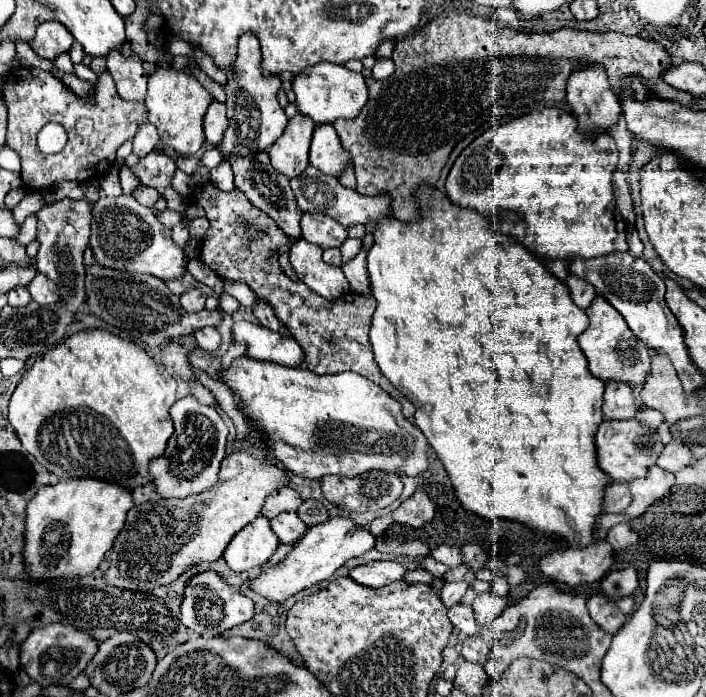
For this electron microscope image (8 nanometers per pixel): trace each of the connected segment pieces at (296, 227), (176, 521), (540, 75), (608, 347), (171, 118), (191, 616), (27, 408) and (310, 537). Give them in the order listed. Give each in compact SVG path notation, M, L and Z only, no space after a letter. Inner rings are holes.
M258 151L254 155L246 155L246 157L242 157L242 155L228 155L226 161L232 165L232 171L234 171L234 177L236 177L236 187L240 191L244 191L244 195L250 199L250 203L254 207L262 209L264 213L268 213L278 223L278 227L282 227L282 231L288 237L300 239L300 217L302 217L302 211L298 209L292 191L274 193L276 189L284 189L282 185L288 185L288 179L286 179L286 175L278 173L272 167L268 153L266 151Z
M250 419L248 425L248 441L264 453L264 459L256 459L240 441L234 441L236 451L224 457L214 487L192 499L158 499L128 511L126 525L110 549L112 563L106 571L106 581L110 585L132 591L152 591L160 585L168 585L186 567L198 561L216 561L230 539L260 515L266 497L276 489L290 485L290 473L274 457L272 447L264 439L264 431Z
M458 11L442 13L434 21L430 21L426 27L422 27L418 33L412 33L412 35L404 37L402 41L398 41L396 47L394 47L394 53L392 53L392 61L396 63L396 71L388 79L384 79L384 81L366 79L370 97L368 97L368 103L362 107L360 115L354 117L354 119L338 119L338 121L334 121L334 129L336 129L338 137L340 137L340 143L342 143L344 151L348 151L350 157L352 157L354 171L356 171L356 193L368 195L368 197L376 197L380 193L388 193L390 199L392 199L390 213L394 213L392 217L396 217L400 221L418 219L418 205L414 201L414 189L422 181L426 181L430 185L436 185L436 181L440 177L440 171L446 165L446 159L448 159L450 151L454 149L454 145L462 137L466 137L472 131L476 131L478 127L484 127L484 131L486 131L486 127L492 129L492 127L498 127L498 125L518 117L518 115L524 115L524 113L528 113L528 107L532 107L536 101L560 101L560 99L564 99L564 95L566 95L566 79L568 79L568 75L570 75L574 65L578 65L578 63L602 63L608 69L610 85L612 85L614 91L618 91L620 79L626 77L626 75L642 75L646 79L658 79L660 75L664 75L672 67L668 51L660 43L656 43L652 39L640 39L640 37L622 35L622 33L592 33L592 31L576 31L576 29L556 29L556 31L550 31L550 33L524 33L524 31L516 31L516 29L504 27L498 21L486 21L482 17L472 17L468 13L458 13Z
M596 295L586 309L586 315L590 317L590 327L578 337L578 343L588 359L590 373L600 377L602 381L614 379L630 385L640 385L650 371L650 349L642 345L642 341L634 337L634 333L630 333L630 327L626 325L622 315L604 297Z
M158 67L148 77L148 93L146 93L146 107L148 107L148 119L152 125L156 125L160 141L178 151L180 155L194 155L202 143L204 143L204 129L202 119L212 103L212 95L198 83L196 77L176 71L176 69L162 69Z
M202 571L190 577L190 581L184 587L184 599L180 605L180 621L196 631L198 635L220 635L240 623L246 623L254 617L254 601L246 597L240 591L234 591L234 587L220 577L214 571Z
M88 329L88 331L78 331L70 337L66 337L60 345L56 345L54 349L50 349L46 355L42 355L40 359L36 359L32 363L30 369L24 371L22 381L18 383L18 387L14 389L12 397L10 397L10 405L8 405L8 421L14 427L16 435L20 437L24 449L36 457L36 461L46 467L50 473L58 475L60 479L72 479L72 477L98 477L98 479L106 479L106 481L114 481L122 487L128 489L136 489L140 485L146 485L150 481L148 475L148 461L162 455L166 449L166 441L170 439L174 427L172 427L172 419L170 419L170 407L176 403L176 379L174 375L166 373L166 369L156 363L144 349L136 347L132 341L126 341L106 329Z
M330 517L328 521L314 525L306 531L306 535L294 543L292 551L288 553L288 557L278 563L276 567L262 571L256 579L252 579L252 589L260 595L264 595L266 599L270 599L272 603L282 603L284 599L288 599L290 595L326 581L334 575L334 571L338 567L342 567L348 559L352 557L360 557L366 551L370 551L374 547L374 535L370 533L368 527L358 525L356 521L352 521L350 517Z

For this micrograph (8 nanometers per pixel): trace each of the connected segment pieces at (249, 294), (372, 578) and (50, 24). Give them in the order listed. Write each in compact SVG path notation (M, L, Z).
M226 281L224 291L230 293L232 297L236 297L244 307L252 307L254 305L254 291L242 281Z
M372 561L366 565L352 567L348 575L360 585L382 587L396 579L402 579L404 573L406 573L406 567L400 561Z
M42 21L40 31L32 39L32 49L46 59L56 57L62 51L68 51L74 43L74 37L60 21Z

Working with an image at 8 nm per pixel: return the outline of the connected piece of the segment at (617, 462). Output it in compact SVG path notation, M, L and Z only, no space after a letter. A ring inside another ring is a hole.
M636 419L626 421L602 421L596 431L596 461L598 467L618 483L628 483L636 477L642 477L648 467L654 465L654 457L662 451L662 441L656 435L656 429L640 425Z

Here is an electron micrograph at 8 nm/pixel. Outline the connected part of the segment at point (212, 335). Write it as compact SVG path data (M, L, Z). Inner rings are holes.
M216 327L198 329L198 333L194 333L194 335L196 335L196 341L198 341L198 345L200 345L202 349L212 351L212 349L216 349L216 347L220 345L220 333L216 331Z

